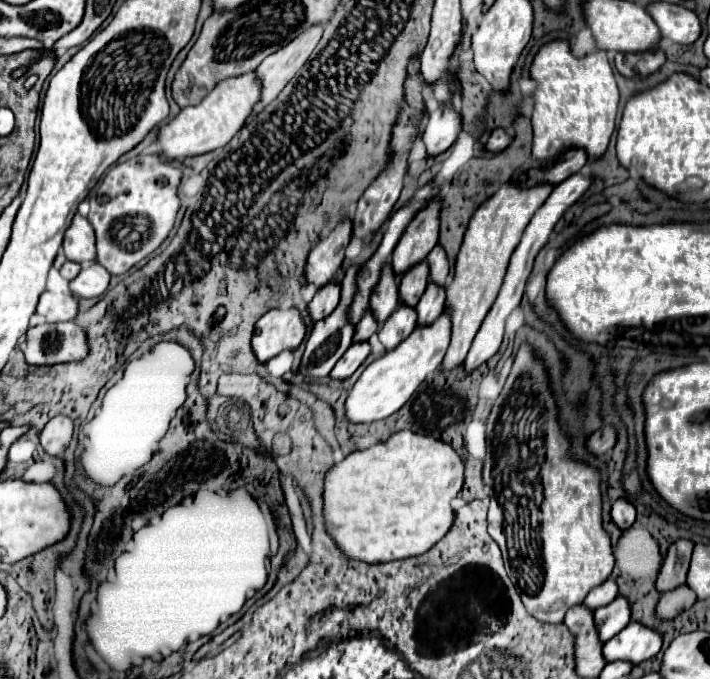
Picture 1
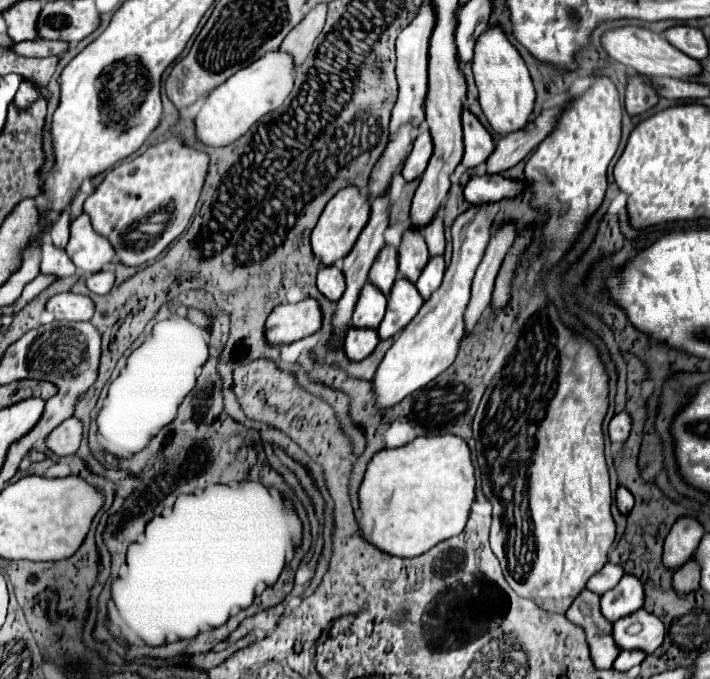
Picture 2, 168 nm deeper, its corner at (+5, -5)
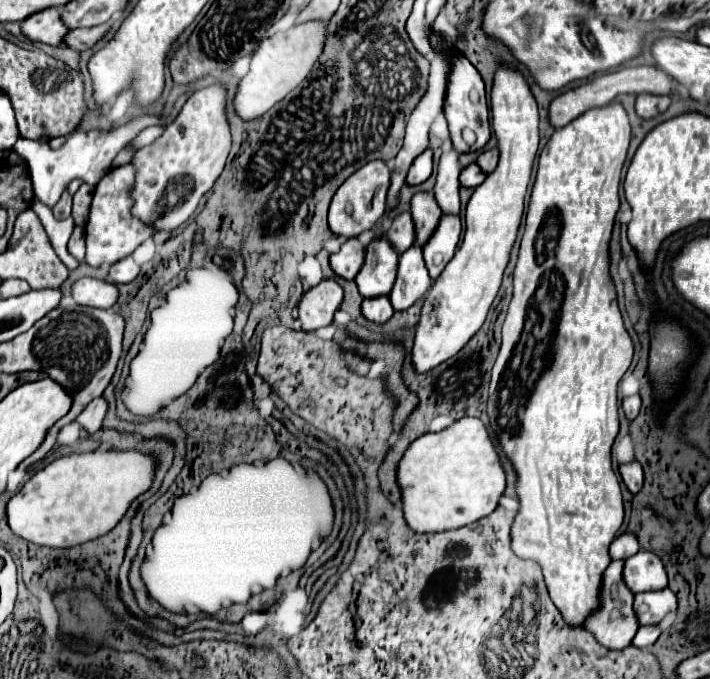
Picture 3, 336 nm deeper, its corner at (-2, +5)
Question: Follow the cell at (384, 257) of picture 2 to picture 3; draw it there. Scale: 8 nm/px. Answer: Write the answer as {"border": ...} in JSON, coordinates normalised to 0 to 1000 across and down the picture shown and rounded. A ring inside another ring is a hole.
{"border":[[[575,311],[558,317],[544,349],[558,364],[558,370],[572,370],[575,364],[580,364],[583,355],[586,355],[586,340],[583,340],[580,317]]]}

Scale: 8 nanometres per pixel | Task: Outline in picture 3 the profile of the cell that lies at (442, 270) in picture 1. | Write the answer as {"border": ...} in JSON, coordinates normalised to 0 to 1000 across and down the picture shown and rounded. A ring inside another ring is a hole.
{"border":[[[631,219],[620,231],[617,243],[617,267],[611,275],[614,296],[623,308],[623,314],[645,314],[648,311],[648,290],[645,290],[645,258],[648,258],[648,240],[645,240],[645,222]]]}

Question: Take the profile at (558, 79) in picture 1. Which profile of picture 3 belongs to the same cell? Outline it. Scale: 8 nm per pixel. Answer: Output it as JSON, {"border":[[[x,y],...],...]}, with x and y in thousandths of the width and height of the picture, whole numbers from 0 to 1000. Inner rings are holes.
{"border":[[[862,152],[856,158],[839,158],[831,161],[828,166],[817,169],[811,178],[800,181],[797,187],[786,190],[777,205],[769,211],[769,216],[761,225],[761,243],[758,243],[758,258],[755,270],[749,278],[746,290],[746,305],[741,317],[741,337],[732,361],[732,376],[724,399],[724,437],[718,443],[713,473],[707,482],[707,511],[704,523],[699,529],[699,538],[693,543],[693,564],[690,564],[690,582],[693,588],[687,591],[687,614],[690,614],[690,635],[701,641],[701,649],[710,661],[710,667],[721,676],[730,694],[730,729],[732,729],[732,753],[727,758],[727,767],[721,773],[721,809],[730,820],[738,823],[752,823],[763,832],[766,853],[775,870],[775,879],[786,900],[792,903],[792,912],[803,923],[823,923],[825,909],[839,903],[845,897],[845,870],[848,870],[848,844],[859,832],[859,814],[856,806],[862,794],[868,791],[876,764],[879,764],[879,747],[876,747],[876,726],[873,726],[873,711],[870,703],[862,691],[859,679],[859,661],[862,652],[870,641],[870,588],[868,588],[868,573],[870,561],[882,549],[890,532],[890,517],[893,505],[879,482],[876,461],[870,455],[870,437],[868,437],[868,423],[859,408],[859,352],[862,352],[862,334],[865,334],[865,320],[873,308],[873,290],[870,290],[870,275],[873,275],[873,255],[882,240],[882,225],[887,216],[887,181],[885,169],[876,161],[873,152]]]}

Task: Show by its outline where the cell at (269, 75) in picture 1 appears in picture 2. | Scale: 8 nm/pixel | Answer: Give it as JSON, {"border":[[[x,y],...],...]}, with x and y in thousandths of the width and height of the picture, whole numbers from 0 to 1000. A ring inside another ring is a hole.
{"border":[[[446,7],[444,13],[438,13],[430,22],[430,28],[396,63],[396,75],[413,84],[415,102],[432,87],[435,75],[441,72],[441,63],[458,37],[458,19],[461,19],[461,7]]]}

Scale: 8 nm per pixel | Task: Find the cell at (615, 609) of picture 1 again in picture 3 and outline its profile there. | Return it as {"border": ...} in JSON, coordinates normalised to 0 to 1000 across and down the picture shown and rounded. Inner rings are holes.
{"border":[[[899,811],[887,823],[882,823],[879,856],[887,862],[893,873],[941,865],[941,847],[935,829],[918,811]]]}

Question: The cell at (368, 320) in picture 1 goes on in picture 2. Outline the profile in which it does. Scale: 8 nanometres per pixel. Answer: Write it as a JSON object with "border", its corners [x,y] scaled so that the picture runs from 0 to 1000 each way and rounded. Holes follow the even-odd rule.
{"border":[[[517,417],[508,429],[508,437],[497,461],[497,482],[500,485],[531,485],[534,476],[539,473],[542,449],[545,449],[545,437]]]}

